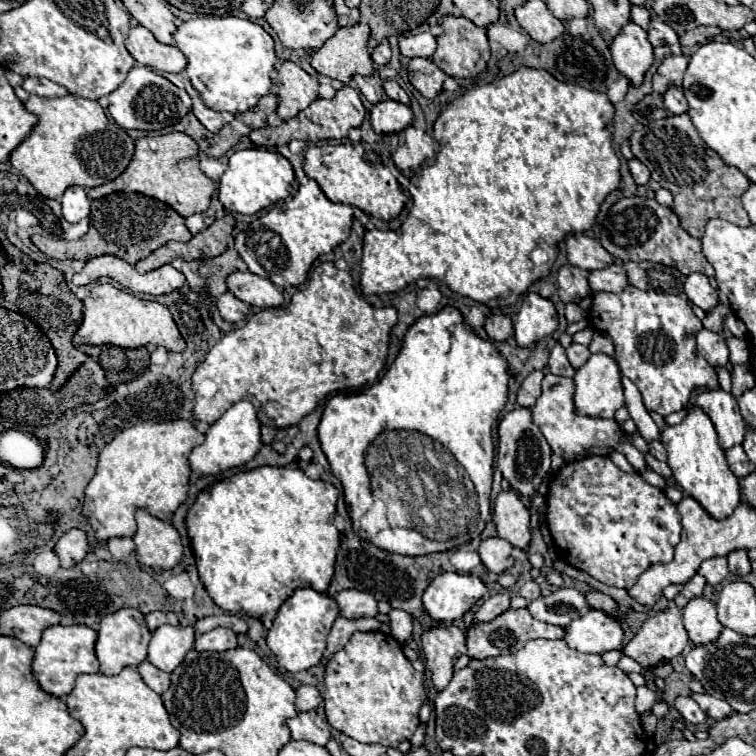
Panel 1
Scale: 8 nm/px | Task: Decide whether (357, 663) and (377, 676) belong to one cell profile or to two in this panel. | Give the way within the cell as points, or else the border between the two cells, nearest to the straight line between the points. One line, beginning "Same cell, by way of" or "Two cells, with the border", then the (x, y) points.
Same cell, by way of (369, 662)

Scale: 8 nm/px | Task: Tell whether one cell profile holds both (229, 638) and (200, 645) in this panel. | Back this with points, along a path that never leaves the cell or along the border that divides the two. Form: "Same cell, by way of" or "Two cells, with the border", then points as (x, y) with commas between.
Same cell, by way of (214, 646)

